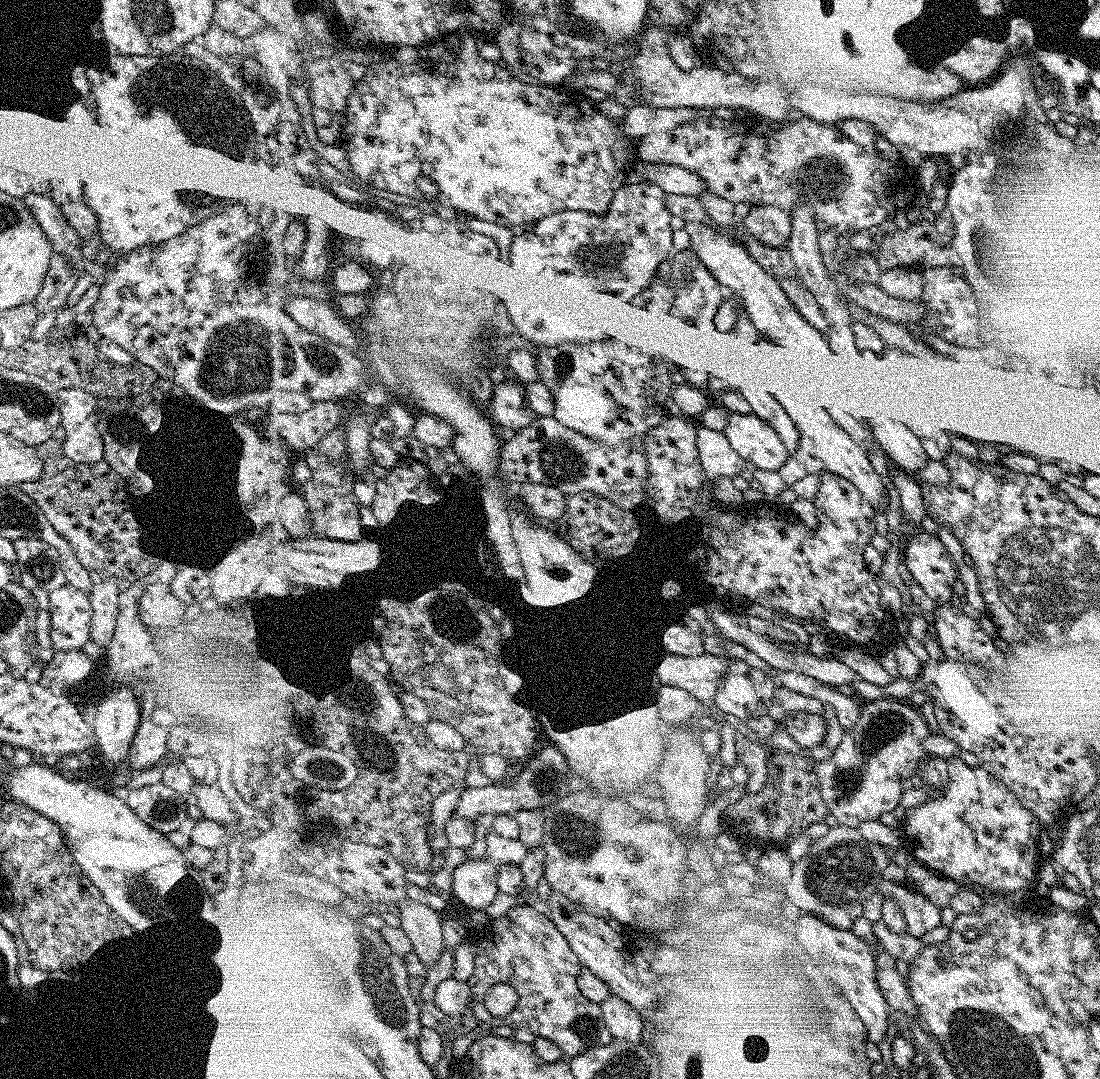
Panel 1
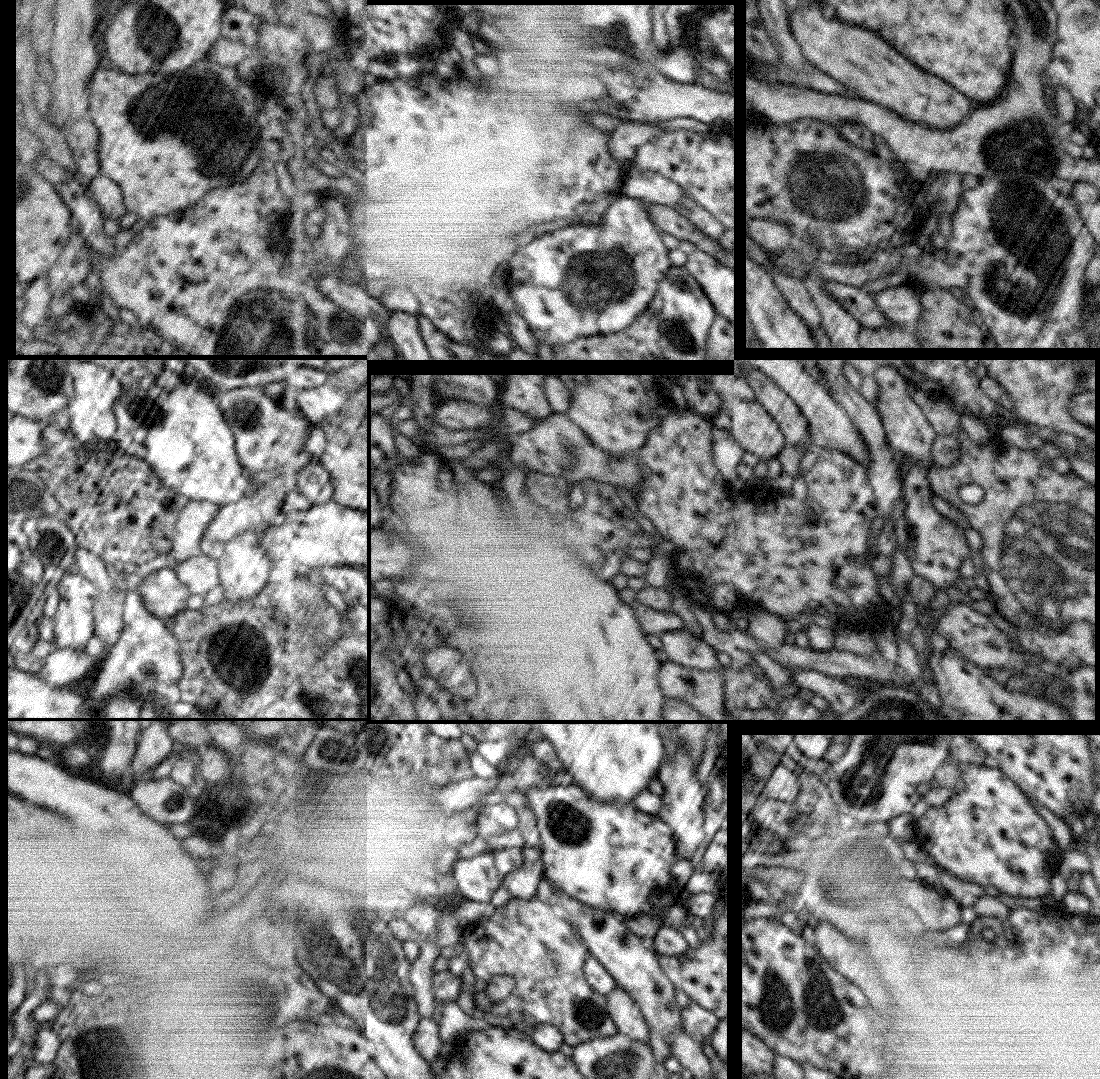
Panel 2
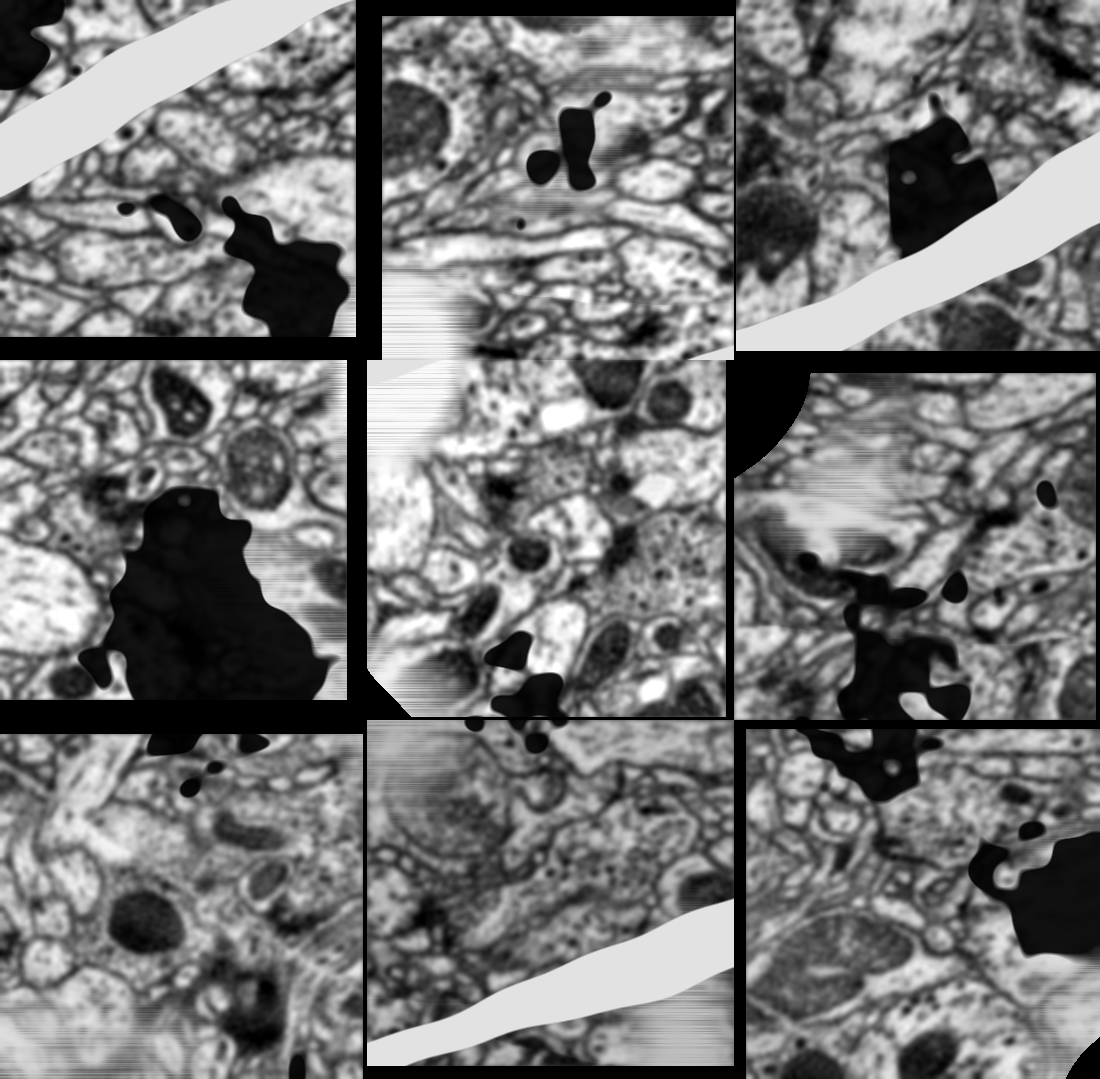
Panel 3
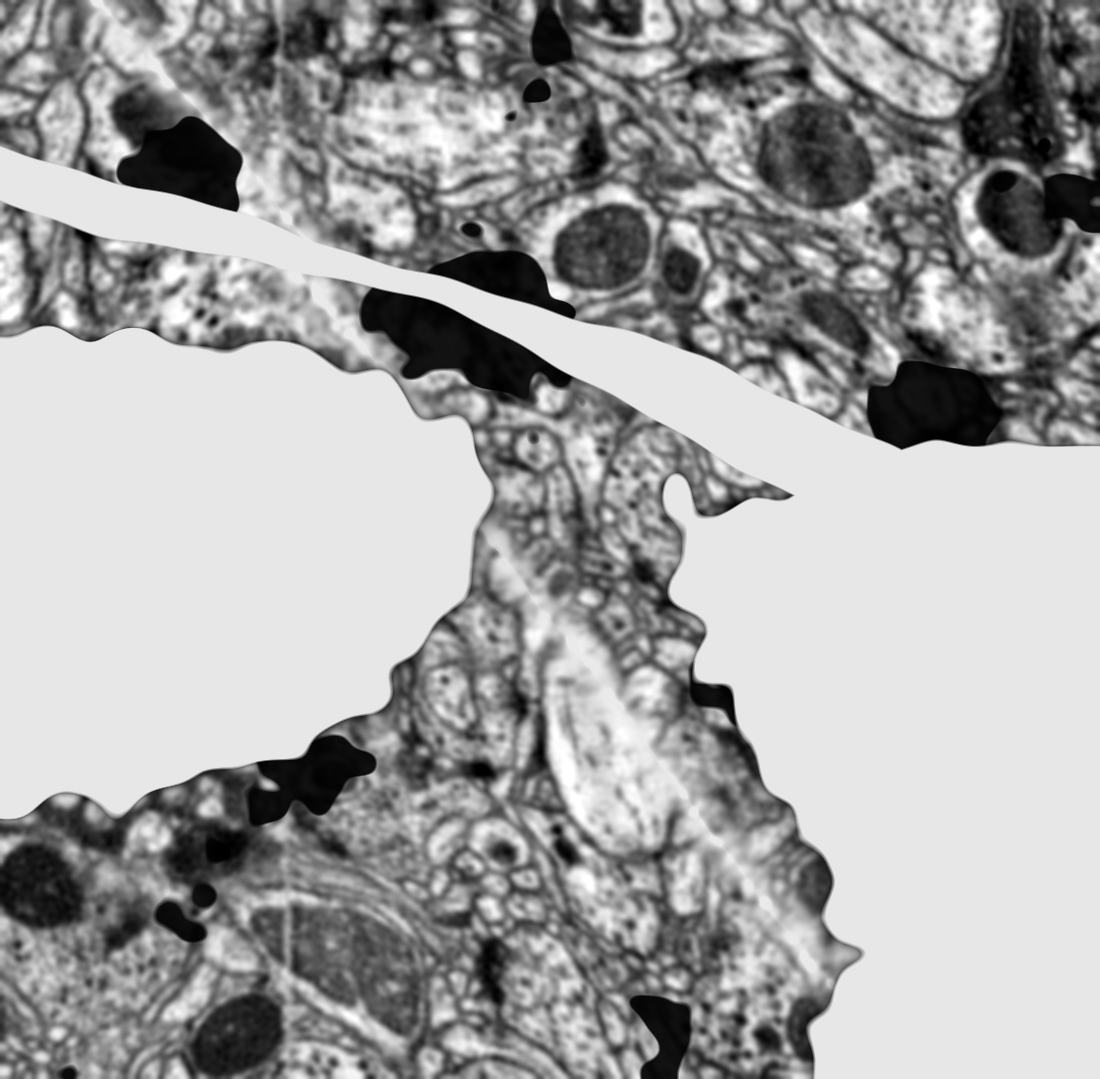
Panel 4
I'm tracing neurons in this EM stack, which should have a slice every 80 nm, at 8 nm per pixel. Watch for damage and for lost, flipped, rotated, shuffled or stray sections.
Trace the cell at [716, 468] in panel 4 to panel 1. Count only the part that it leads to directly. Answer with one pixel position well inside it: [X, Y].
[753, 438]

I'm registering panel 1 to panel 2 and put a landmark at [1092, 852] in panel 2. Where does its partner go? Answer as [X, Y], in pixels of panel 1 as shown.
[1079, 853]

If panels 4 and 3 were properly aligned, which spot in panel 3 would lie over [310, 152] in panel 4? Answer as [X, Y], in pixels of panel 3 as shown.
[859, 140]

